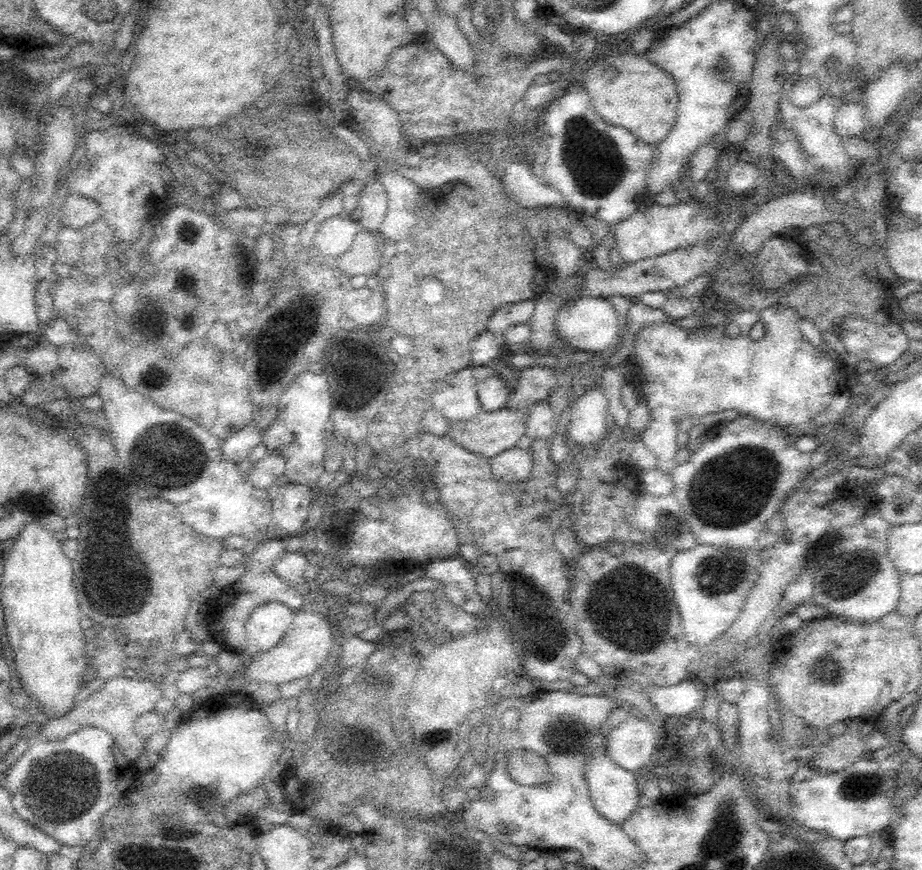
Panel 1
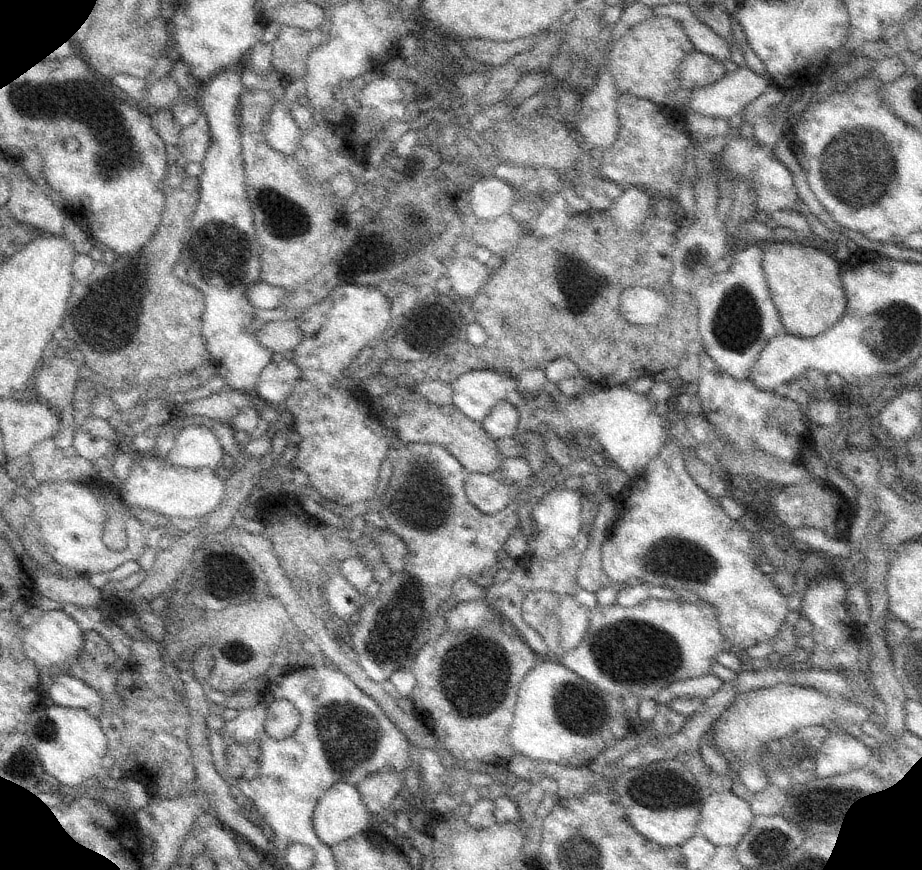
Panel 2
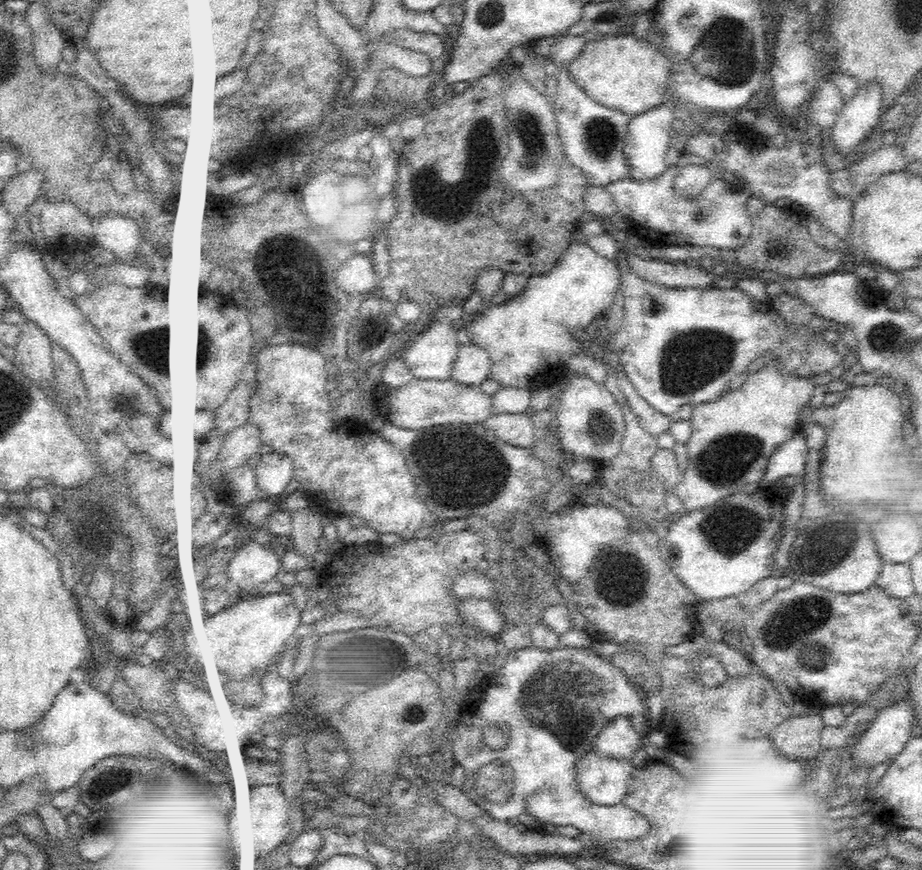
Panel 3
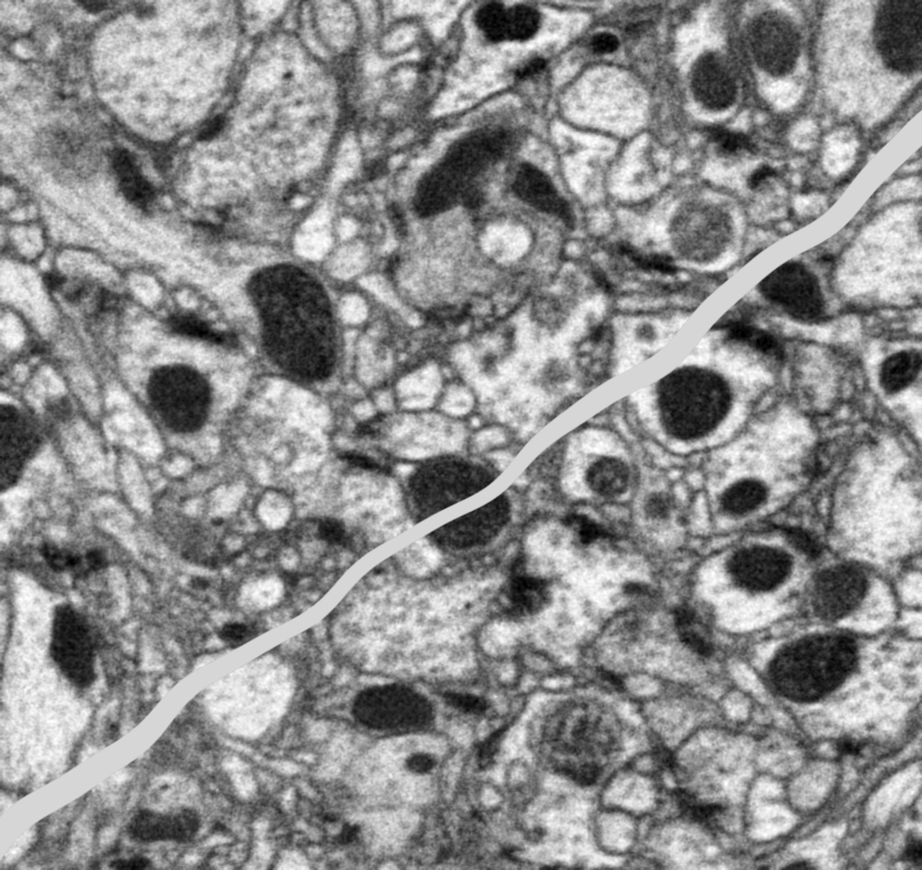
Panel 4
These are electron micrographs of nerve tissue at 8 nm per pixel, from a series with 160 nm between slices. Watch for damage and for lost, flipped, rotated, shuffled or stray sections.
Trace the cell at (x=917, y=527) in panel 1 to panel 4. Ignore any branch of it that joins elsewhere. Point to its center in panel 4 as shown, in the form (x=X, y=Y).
(x=915, y=588)

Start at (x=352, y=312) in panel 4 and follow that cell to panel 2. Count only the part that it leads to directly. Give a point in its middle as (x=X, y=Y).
(x=468, y=276)

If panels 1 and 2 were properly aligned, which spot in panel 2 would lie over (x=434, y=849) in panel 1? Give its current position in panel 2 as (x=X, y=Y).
(x=172, y=732)

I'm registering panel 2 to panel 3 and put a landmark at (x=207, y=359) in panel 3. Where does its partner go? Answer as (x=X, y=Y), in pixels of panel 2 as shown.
(x=290, y=246)

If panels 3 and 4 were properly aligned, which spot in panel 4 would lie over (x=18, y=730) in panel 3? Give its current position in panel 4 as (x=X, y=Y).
(x=34, y=766)

